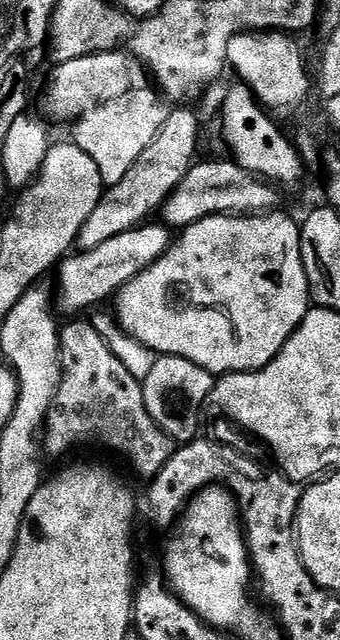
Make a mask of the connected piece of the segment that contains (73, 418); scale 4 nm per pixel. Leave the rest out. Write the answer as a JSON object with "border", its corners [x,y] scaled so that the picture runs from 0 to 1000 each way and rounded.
{"border":[[[247,498],[203,500],[212,503],[174,516],[176,602],[129,658],[126,706],[188,714],[209,702],[285,695],[344,708],[424,755],[444,753],[506,714],[512,691],[441,655],[415,591],[359,573],[359,561],[324,548],[268,500],[235,500]]]}

